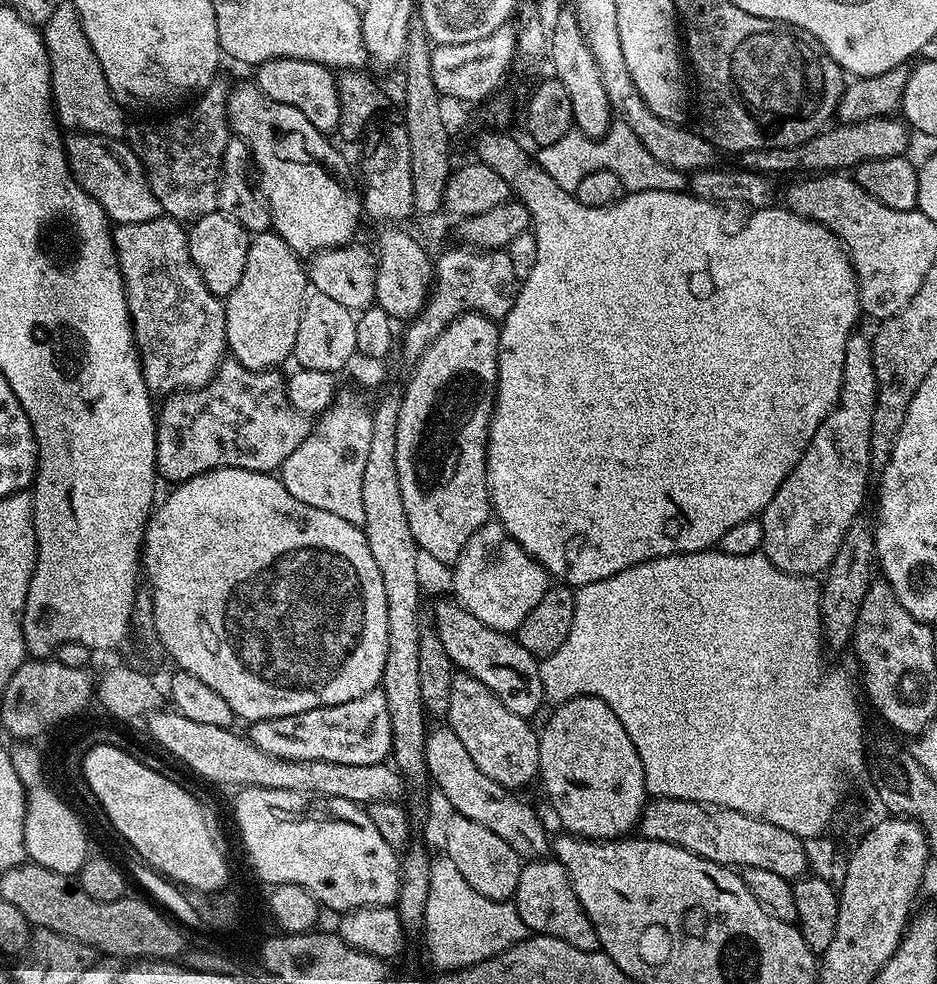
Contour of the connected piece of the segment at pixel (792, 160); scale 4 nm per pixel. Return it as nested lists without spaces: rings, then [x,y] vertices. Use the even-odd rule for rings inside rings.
[[[879,116],[870,118],[866,122],[854,122],[853,124],[837,123],[833,126],[825,127],[814,138],[802,142],[798,146],[789,148],[755,148],[749,152],[741,152],[738,156],[739,167],[746,169],[747,172],[762,172],[773,174],[772,172],[800,172],[796,174],[836,174],[841,170],[855,169],[856,165],[873,160],[874,158],[894,158],[895,156],[905,155],[908,148],[908,135],[910,129],[903,119],[893,118],[892,116]]]

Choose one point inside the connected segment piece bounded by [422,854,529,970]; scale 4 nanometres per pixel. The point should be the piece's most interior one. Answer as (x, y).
(461, 926)

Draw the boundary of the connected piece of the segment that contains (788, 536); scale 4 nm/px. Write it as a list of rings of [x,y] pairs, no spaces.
[[[854,334],[846,342],[846,362],[842,366],[842,386],[840,400],[832,413],[818,426],[804,457],[794,466],[794,470],[778,486],[774,498],[760,513],[758,519],[764,535],[763,555],[769,562],[795,576],[815,577],[816,572],[823,573],[834,562],[838,546],[846,530],[861,515],[860,507],[864,504],[864,495],[868,492],[868,476],[872,451],[870,450],[870,422],[876,405],[876,375],[872,361],[872,342],[867,335]]]

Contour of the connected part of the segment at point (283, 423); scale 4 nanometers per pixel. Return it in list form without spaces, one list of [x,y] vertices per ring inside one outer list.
[[[225,358],[212,381],[202,388],[174,392],[159,405],[156,418],[156,471],[171,482],[189,480],[203,472],[219,468],[241,468],[255,472],[275,473],[302,446],[312,432],[313,421],[290,406],[285,377],[276,370],[255,372],[242,362]]]

